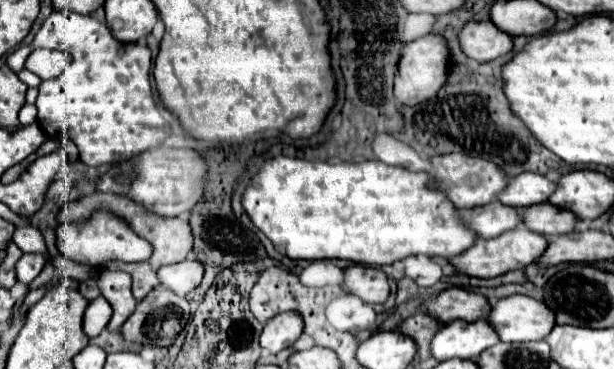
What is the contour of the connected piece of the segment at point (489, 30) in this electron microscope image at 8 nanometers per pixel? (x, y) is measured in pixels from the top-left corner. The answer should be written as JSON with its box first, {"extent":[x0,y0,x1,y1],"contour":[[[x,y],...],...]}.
{"extent":[460,21,514,63],"contour":[[[492,21],[468,23],[460,31],[460,45],[462,51],[478,63],[486,63],[500,55],[506,55],[514,47],[512,35],[500,31]]]}

